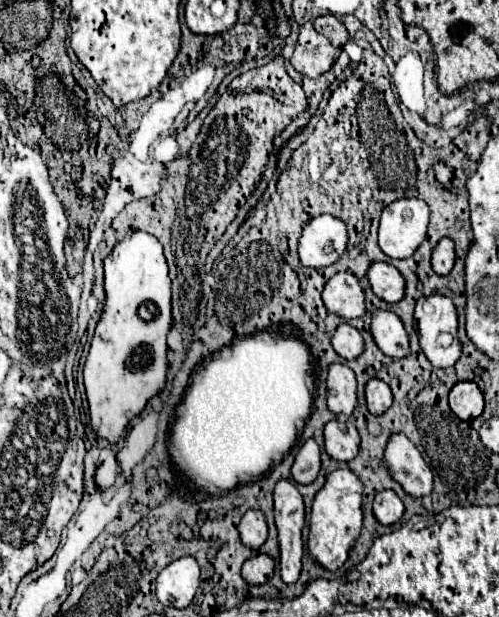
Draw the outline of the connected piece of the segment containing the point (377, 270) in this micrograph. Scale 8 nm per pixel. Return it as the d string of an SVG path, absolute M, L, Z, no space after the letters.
M374 262L368 270L368 282L372 286L372 292L388 304L404 300L406 280L394 266L384 262Z

